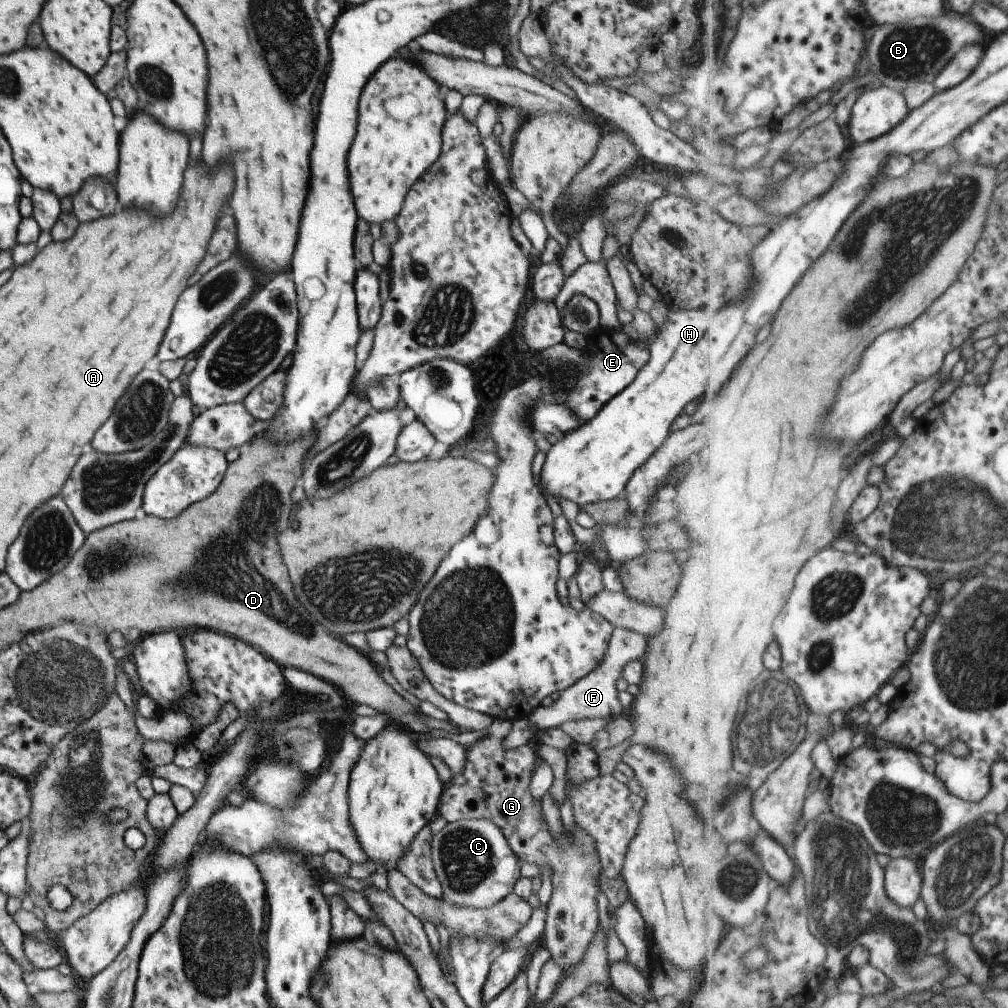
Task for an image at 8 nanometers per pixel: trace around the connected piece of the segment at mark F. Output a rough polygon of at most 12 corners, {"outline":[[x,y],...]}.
{"outline":[[614,628],[603,660],[528,720],[537,729],[619,717],[615,680],[648,637]]}

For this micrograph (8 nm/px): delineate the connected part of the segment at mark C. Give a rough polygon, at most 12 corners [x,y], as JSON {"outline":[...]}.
{"outline":[[489,820],[432,835],[447,904],[491,908],[512,892],[519,862]]}

